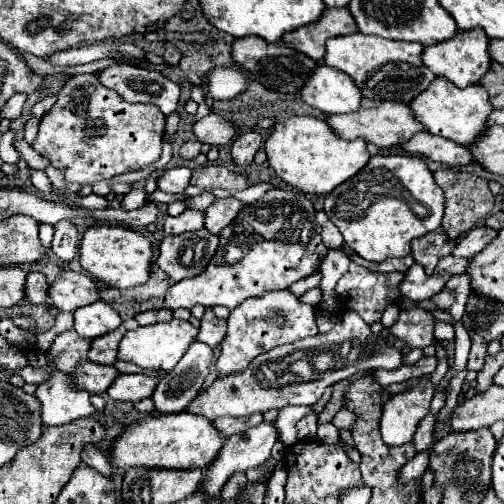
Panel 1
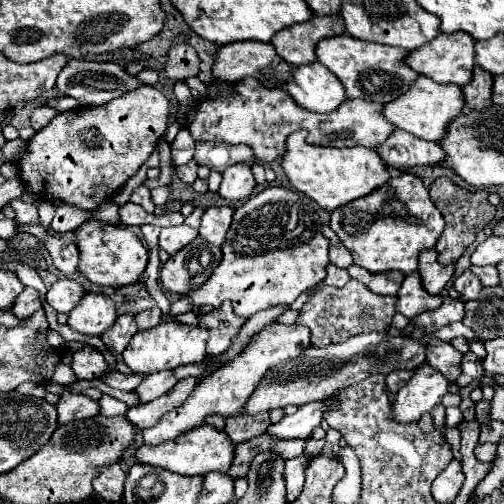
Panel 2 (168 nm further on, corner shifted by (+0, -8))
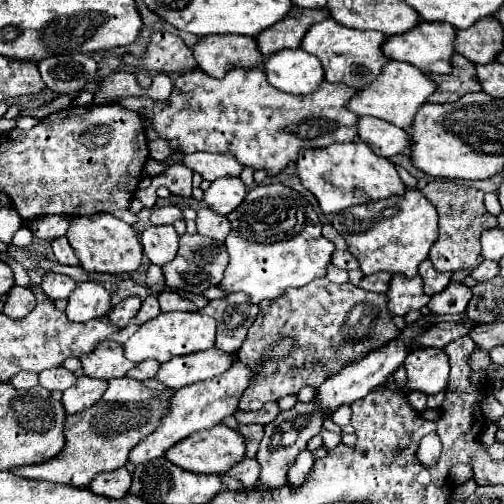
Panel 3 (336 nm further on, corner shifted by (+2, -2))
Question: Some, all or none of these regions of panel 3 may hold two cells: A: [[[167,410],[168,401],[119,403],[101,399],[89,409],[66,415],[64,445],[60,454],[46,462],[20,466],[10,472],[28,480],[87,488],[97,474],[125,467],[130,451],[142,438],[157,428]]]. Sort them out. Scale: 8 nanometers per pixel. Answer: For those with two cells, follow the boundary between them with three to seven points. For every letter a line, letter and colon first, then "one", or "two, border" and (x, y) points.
A: one

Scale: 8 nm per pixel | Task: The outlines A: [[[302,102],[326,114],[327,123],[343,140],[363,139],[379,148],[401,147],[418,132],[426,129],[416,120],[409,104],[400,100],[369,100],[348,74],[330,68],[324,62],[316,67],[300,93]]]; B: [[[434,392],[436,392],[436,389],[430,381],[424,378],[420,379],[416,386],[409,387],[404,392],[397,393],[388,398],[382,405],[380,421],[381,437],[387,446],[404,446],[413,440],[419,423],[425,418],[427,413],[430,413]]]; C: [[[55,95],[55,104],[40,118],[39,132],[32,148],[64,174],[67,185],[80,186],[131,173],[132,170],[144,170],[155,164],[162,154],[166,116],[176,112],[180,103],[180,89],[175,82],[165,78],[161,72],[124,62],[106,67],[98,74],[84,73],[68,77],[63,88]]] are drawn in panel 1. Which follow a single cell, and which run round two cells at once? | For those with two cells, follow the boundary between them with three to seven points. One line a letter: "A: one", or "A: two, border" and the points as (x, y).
A: two, border (364, 97), (356, 111), (351, 113), (332, 113), (327, 116)
B: one
C: two, border (97, 74), (99, 81), (104, 86), (116, 91), (127, 101), (153, 104), (165, 116)

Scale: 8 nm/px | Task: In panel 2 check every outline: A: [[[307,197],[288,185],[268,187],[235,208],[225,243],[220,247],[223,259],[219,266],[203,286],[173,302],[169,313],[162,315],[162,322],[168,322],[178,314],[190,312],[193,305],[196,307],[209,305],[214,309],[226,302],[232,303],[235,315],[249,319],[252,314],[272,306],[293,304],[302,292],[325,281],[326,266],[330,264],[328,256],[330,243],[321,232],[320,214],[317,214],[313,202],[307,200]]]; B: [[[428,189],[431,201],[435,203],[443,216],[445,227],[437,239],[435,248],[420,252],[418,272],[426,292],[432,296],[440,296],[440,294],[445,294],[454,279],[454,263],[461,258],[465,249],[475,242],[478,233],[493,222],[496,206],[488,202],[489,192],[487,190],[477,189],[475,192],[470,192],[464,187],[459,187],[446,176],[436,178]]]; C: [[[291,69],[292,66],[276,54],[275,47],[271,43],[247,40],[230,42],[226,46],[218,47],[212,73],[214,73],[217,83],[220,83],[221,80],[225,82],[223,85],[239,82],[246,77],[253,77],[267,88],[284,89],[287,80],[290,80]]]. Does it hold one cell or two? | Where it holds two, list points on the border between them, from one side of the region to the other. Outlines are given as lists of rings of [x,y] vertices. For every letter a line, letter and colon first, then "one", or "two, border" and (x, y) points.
A: one
B: two, border (434, 248), (437, 259), (441, 263), (444, 265), (453, 264)
C: one

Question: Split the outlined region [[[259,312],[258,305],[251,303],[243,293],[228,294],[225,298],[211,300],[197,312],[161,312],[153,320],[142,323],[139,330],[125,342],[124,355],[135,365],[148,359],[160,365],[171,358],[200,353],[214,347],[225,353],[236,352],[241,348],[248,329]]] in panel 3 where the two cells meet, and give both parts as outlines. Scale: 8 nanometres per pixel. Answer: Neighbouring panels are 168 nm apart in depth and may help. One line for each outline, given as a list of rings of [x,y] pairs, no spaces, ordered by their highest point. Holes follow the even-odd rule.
[[[243,293],[228,294],[225,298],[211,300],[200,314],[216,321],[216,342],[214,347],[222,352],[236,352],[245,341],[251,324],[260,312],[258,305],[251,303]]]
[[[161,312],[159,316],[142,323],[137,332],[125,342],[124,355],[135,363],[152,359],[164,364],[171,358],[184,357],[187,354],[200,353],[214,348],[216,342],[216,321],[200,312]]]

